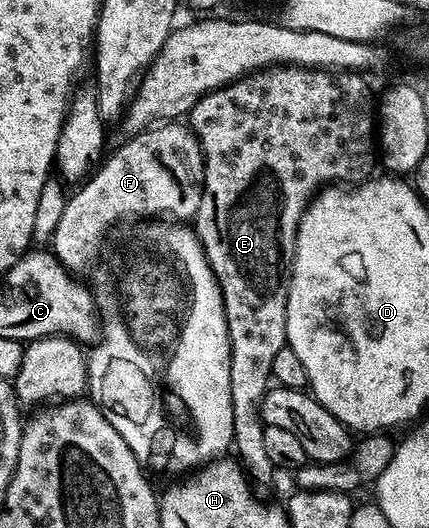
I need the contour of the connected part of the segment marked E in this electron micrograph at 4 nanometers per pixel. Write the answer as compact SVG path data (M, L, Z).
M273 66L267 70L253 72L227 84L224 88L215 88L198 101L186 120L200 143L204 155L204 193L200 199L200 208L194 217L194 231L200 240L202 250L208 259L214 278L220 283L220 293L224 299L224 312L228 316L228 337L232 347L230 358L230 402L234 410L234 434L232 448L245 473L253 485L268 484L274 475L274 469L266 451L264 419L260 417L260 403L268 393L272 380L274 357L278 350L286 347L286 302L288 301L288 280L292 276L292 263L296 253L296 235L300 230L300 219L307 211L314 197L325 186L359 186L373 175L378 168L378 104L372 100L372 88L365 77L358 72L333 72L318 68L293 68L291 66Z

